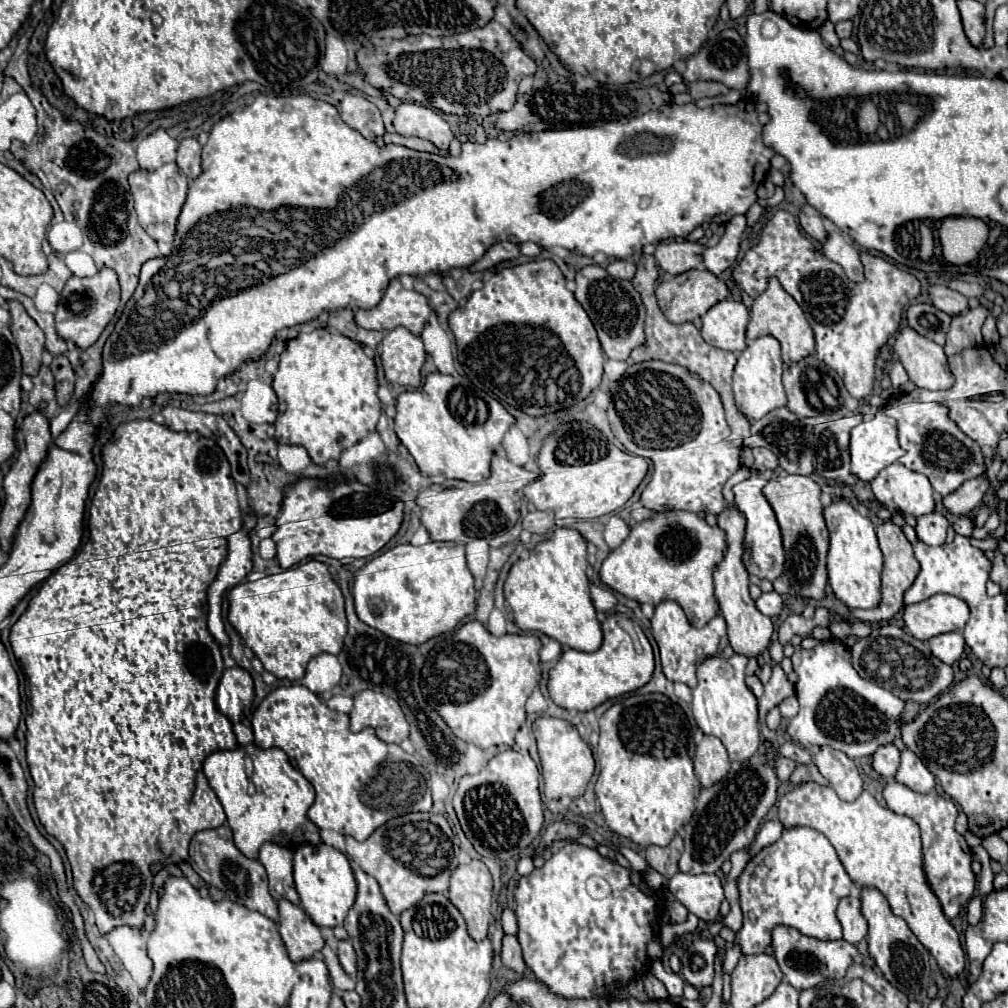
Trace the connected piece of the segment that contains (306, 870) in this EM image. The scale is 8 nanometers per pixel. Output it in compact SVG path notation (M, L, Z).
M302 845L294 851L294 883L304 911L318 927L342 925L356 899L356 877L348 857L332 845Z

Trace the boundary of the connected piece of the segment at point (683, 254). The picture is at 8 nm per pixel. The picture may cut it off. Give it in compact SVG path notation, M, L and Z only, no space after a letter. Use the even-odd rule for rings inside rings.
M674 241L666 245L658 245L654 251L654 257L662 271L670 275L680 275L684 271L696 269L702 265L702 243L692 241Z

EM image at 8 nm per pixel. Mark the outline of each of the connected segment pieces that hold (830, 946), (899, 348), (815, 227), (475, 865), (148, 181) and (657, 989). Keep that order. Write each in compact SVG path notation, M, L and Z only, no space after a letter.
M776 927L772 933L772 947L774 957L784 973L784 981L794 985L798 991L812 989L818 983L824 983L826 979L842 979L848 971L848 967L854 963L854 957L858 955L858 949L844 939L838 941L820 941L814 937L800 935L796 929L790 927Z
M904 327L896 335L892 349L916 387L932 391L952 387L954 377L950 373L944 349L934 341L928 341L914 329Z
M800 213L798 219L800 219L802 229L804 229L812 239L818 239L818 241L824 241L824 239L826 239L826 231L824 231L822 219L820 219L818 215L810 217L810 215L806 215L806 213Z
M476 859L456 867L450 877L448 899L466 919L470 937L474 941L486 939L492 915L492 877L488 867Z
M176 163L162 165L156 171L136 171L130 175L130 193L134 197L134 207L138 213L138 223L154 241L170 243L176 235L176 221L180 209L184 207L188 193L188 179L180 173Z
M650 973L644 975L644 989L646 989L646 995L650 999L668 999L666 987L654 975L650 975Z

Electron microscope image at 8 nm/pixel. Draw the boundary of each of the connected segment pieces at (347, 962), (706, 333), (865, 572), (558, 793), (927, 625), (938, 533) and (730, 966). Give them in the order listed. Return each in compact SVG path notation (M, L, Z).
M348 939L338 941L338 959L340 959L342 969L350 977L354 977L354 973L356 973L356 953L354 953L354 947L352 947L352 943Z
M724 299L716 303L704 317L702 317L702 337L706 343L732 351L742 353L746 349L746 325L748 325L748 309L744 303Z
M834 501L824 509L824 519L830 531L828 577L834 595L850 609L872 609L880 603L880 573L882 551L876 541L874 523L846 501Z
M538 717L534 721L534 735L538 741L538 753L542 763L542 777L544 777L544 795L548 799L560 797L580 797L586 791L588 781L594 773L594 757L590 745L582 741L576 727L564 719L556 717Z
M932 595L922 603L904 607L904 623L920 641L928 641L940 633L960 631L966 621L968 605L954 595Z
M934 511L934 513L918 517L916 533L918 533L918 539L924 541L926 545L942 545L946 541L948 527L950 527L948 519Z
M738 945L730 947L730 949L726 951L726 955L724 955L724 973L732 973L741 956L742 952Z

